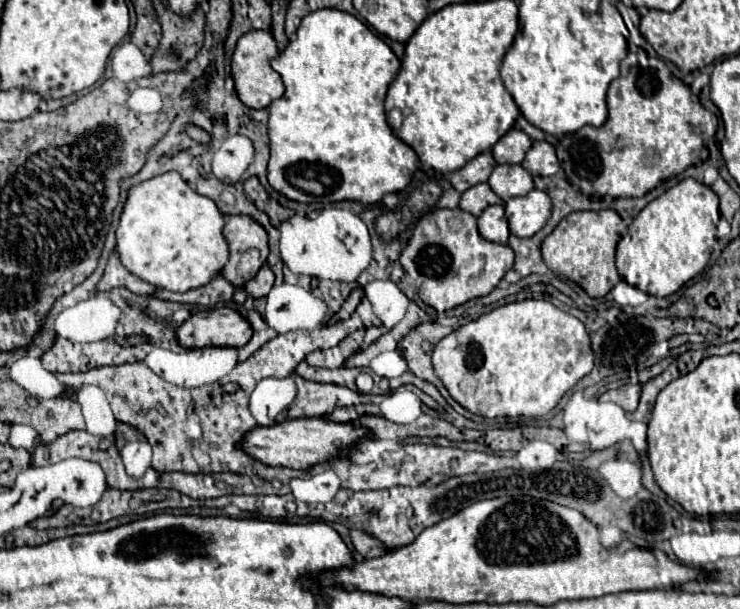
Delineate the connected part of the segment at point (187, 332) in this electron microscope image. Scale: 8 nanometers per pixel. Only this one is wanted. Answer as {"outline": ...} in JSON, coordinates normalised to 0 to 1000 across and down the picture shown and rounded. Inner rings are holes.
{"outline":[[[312,504],[266,511],[239,540],[239,560],[247,570],[328,570],[339,557],[339,534]]]}

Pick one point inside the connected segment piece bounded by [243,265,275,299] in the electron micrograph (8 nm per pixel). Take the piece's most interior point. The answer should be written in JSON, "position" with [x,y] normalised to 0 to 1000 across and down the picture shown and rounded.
{"position":[351,468]}

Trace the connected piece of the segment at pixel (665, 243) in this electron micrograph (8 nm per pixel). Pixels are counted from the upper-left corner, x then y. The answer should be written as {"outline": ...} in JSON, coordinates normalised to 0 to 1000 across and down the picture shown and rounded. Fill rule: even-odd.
{"outline":[[[928,291],[912,307],[882,327],[850,371],[849,384],[832,406],[836,452],[855,471],[901,488],[947,448],[968,399],[968,373],[973,361],[972,325],[961,307]],[[953,340],[953,346],[947,343]]]}

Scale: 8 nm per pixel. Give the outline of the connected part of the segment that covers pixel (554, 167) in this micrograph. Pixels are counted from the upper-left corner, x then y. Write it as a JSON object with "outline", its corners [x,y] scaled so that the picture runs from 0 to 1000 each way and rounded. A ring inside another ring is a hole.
{"outline":[[[720,232],[704,268],[718,287],[750,287],[755,281],[755,264],[750,245],[739,232]]]}

